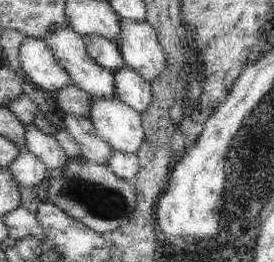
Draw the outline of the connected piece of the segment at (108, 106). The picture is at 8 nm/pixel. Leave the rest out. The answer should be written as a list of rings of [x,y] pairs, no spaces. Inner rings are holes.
[[[92,97],[88,119],[96,128],[97,134],[112,150],[133,154],[139,150],[145,136],[141,115],[119,97]]]

